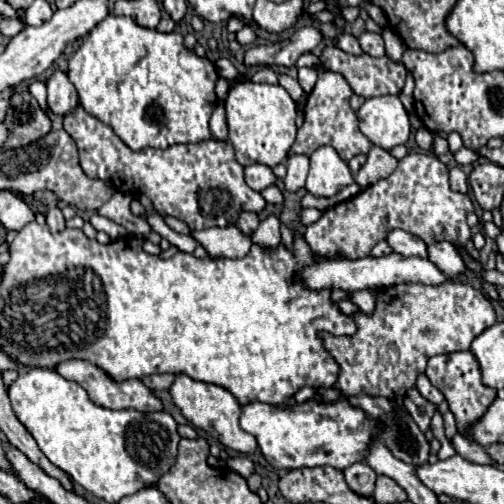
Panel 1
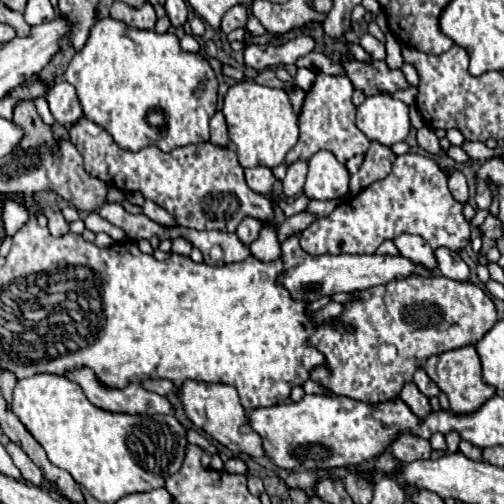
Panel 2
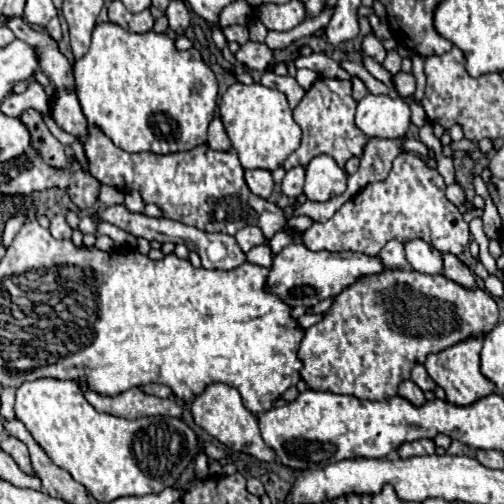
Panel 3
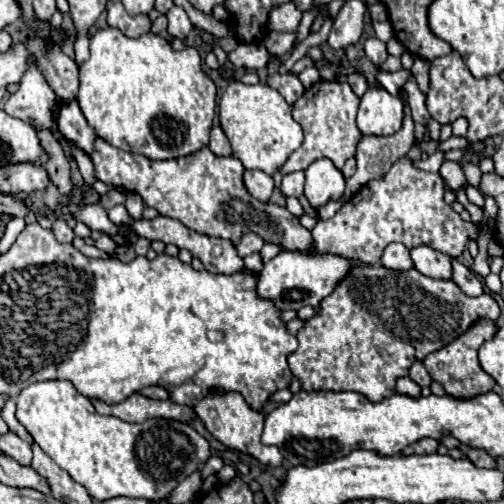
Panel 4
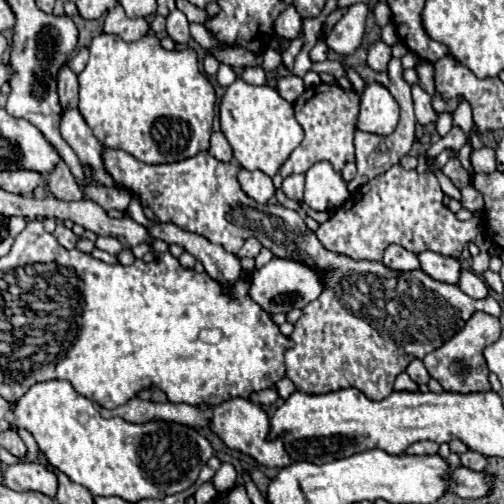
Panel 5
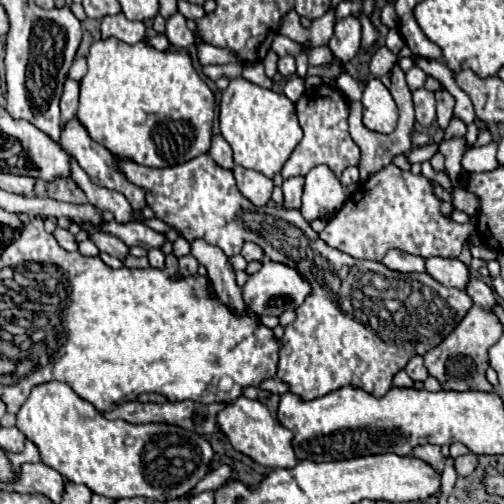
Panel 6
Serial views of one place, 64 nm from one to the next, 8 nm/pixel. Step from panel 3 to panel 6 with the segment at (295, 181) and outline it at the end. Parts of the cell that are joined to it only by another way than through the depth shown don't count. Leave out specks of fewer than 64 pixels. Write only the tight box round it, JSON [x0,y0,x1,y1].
[282,176,304,208]

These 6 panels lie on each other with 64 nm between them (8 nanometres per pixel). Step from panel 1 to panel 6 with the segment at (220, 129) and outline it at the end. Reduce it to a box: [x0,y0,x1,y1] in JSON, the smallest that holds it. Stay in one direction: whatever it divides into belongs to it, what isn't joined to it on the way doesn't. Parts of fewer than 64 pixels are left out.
[208,134,234,168]

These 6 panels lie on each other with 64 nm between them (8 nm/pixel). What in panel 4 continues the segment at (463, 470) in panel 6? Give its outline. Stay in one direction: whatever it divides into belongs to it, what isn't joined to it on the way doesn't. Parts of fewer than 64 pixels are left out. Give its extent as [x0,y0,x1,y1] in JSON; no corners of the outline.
[466,450,498,468]

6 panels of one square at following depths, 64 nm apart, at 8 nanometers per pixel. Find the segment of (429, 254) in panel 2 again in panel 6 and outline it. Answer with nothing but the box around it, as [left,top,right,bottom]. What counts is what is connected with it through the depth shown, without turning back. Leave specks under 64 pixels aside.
[424,256,470,290]

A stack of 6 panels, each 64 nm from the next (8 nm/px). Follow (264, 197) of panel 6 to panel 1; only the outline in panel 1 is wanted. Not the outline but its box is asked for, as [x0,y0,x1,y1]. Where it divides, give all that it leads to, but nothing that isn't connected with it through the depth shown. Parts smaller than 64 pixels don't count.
[244,164,276,192]

